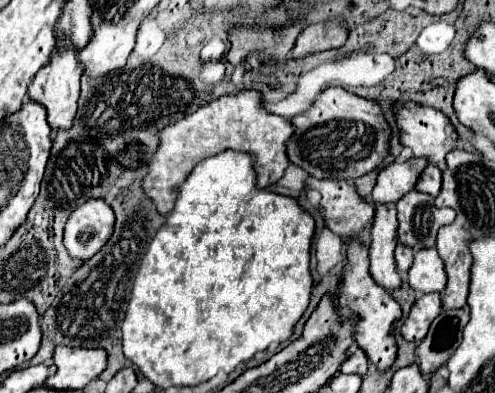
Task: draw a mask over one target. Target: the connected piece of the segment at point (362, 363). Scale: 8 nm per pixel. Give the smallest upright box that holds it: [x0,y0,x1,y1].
[341,349,369,375]

